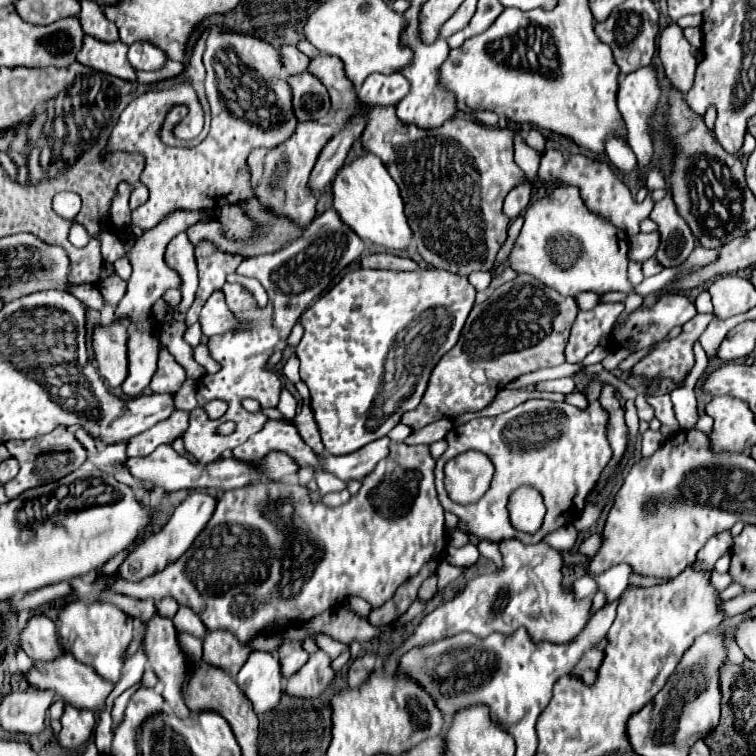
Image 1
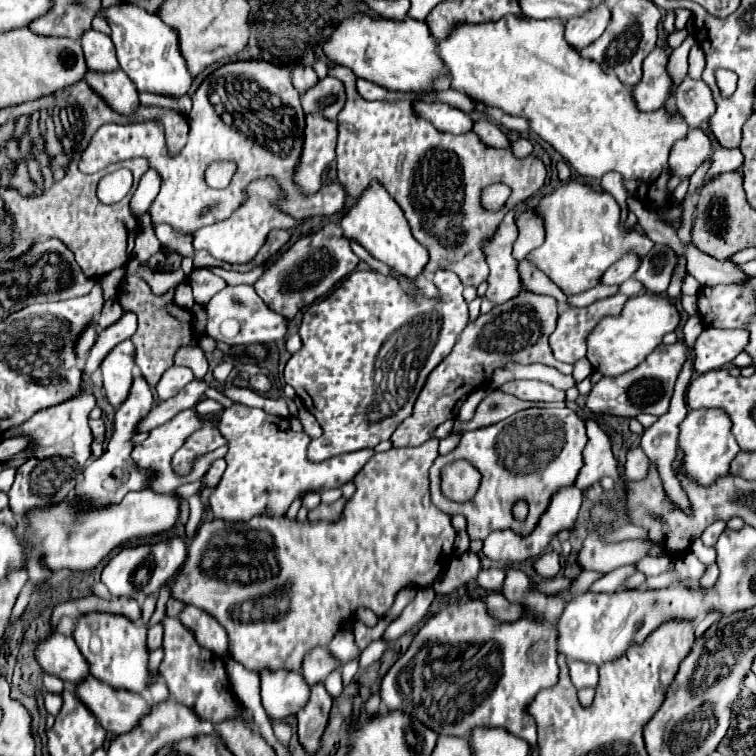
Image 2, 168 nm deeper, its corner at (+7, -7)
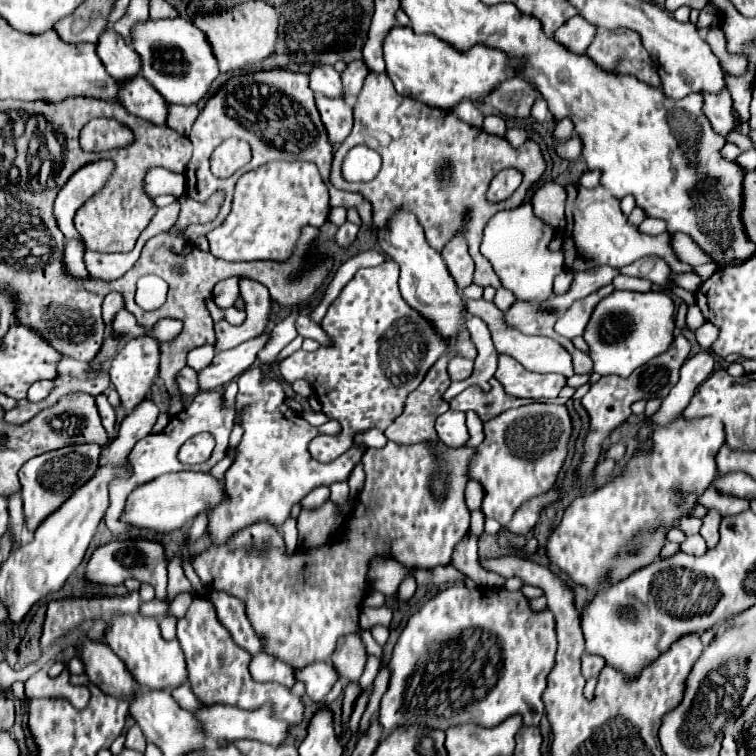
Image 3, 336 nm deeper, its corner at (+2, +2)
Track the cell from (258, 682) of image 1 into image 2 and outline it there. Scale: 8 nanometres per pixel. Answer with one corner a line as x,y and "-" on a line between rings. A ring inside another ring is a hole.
262,670
262,704
272,718
286,718
306,706
310,684
300,672

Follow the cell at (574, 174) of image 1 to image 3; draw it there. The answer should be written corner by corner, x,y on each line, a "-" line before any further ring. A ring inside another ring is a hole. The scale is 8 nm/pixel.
559,121
555,127
553,136
559,143
567,143
573,135
573,123
571,121

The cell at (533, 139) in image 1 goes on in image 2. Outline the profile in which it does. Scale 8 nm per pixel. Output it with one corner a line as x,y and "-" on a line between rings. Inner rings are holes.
518,138
518,140
512,140
510,142
510,148
514,152
516,158
526,158
532,154
532,144
526,140
526,138

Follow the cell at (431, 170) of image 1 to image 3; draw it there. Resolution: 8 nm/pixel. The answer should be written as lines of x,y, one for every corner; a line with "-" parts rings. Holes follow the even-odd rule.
385,73
367,75
353,109
353,117
355,125
351,135
335,151
331,183
337,189
355,191
371,203
375,229
385,227
393,209
407,207
417,215
429,245
439,253
461,229
469,245
469,255
475,261
477,277
473,277
473,283
481,287
493,285
497,289
501,285
499,277
495,275
491,263
479,253
483,227
493,213
521,205
527,189
541,179
547,167
541,155
541,147
535,141
527,141
521,145
521,149
515,149
507,139
487,135
477,127
469,127
467,123
453,117
451,111
433,109
421,101
413,101
411,97
401,97
-
363,143
383,157
383,167
369,183
345,181
341,175
343,159
349,149
-
507,167
521,171
523,183
513,193
513,197
493,205
485,201
485,189
489,187
493,175

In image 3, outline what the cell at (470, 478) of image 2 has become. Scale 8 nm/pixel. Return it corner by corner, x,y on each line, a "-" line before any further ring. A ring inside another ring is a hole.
389,441
381,449
367,449
363,455
365,465
365,487
357,497
357,503
349,515
347,531
343,533
343,541
329,541
319,547
303,549
303,567
289,569
293,555
287,553
281,531
267,523
259,521
237,531
225,545
213,545
199,553
193,559
193,567
203,585
225,591
245,603
245,613
257,629
255,633
261,637
263,651
285,661
291,667
309,665
315,661
327,661
335,649
339,637
357,633
361,603
367,591
367,571
369,563
377,557
389,557
403,567
419,567
419,569
435,569
439,565
449,565
453,547
465,537
469,529
469,509
465,505
465,483
469,481
469,463
475,449
469,447
450,448
443,443
415,443
415,445
399,445
-
435,473
443,473
447,479
445,499
437,501
429,483

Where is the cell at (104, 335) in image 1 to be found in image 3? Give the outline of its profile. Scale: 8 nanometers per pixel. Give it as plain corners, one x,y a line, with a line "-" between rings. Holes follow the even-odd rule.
133,337
129,339
111,361
109,377
115,385
123,409
131,411
137,403
141,403
157,375
157,341
151,337

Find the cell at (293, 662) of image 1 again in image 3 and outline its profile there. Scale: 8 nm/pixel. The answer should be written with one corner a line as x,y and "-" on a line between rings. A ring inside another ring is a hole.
357,635
341,637
331,655
331,663
337,675
341,675
347,681
357,681
361,677
365,661
367,661
367,653

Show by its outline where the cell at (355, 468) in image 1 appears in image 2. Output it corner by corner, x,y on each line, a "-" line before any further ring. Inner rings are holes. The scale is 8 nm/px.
234,402
222,412
220,434
228,440
226,472
210,496
210,508
214,518
228,522
246,522
256,514
284,516
296,498
308,492
322,492
328,488
340,488
356,476
374,450
360,450
352,454
340,454
328,462
314,464
306,458
306,448
311,442
304,432
294,432
288,418
266,414
260,408

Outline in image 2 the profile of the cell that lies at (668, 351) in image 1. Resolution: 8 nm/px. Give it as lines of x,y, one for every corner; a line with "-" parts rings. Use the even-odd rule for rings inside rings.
678,340
672,346
660,344
640,366
636,366
634,370
616,376
616,378
602,378
592,386
592,392
586,398
586,406
596,414
596,416
638,416
640,412
648,412
654,416
662,416
668,412
668,404
672,398
672,390
674,390
674,382
676,376
686,360
688,352
684,346
684,340

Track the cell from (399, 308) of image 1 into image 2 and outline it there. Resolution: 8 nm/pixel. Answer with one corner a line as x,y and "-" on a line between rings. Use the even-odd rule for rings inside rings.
356,270
350,276
346,276
344,282
332,294
328,294
324,300
318,300
312,306
308,306
308,310
304,312
304,318
302,318
302,326
300,326
300,338
302,338
304,346
296,354
292,354
292,358
288,360
288,364
284,368
284,382
290,384
296,390
296,394
304,402
304,406
316,416
318,424
324,430
324,434
320,438
312,440
310,446
308,446
308,460
310,462
324,462
324,460
334,458
338,454
346,454
346,452
354,452
354,450
362,450
362,448
374,448
378,442
388,440
390,434
396,430
396,426
402,424
402,420
412,414
412,406
414,406
414,402
416,402
416,398
418,398
428,374
438,366
440,360
444,360
444,356
448,356
448,352
452,350
452,346
458,340
460,332
468,324
468,306
466,306
466,302
462,298
464,286
462,286
460,278
456,278
456,274
452,274
450,270
438,270
434,274
434,284
442,292
442,300
440,302
436,302
436,300
412,300
412,298
406,300
404,290
400,288
400,284
394,278
384,276
380,272
374,272
374,270

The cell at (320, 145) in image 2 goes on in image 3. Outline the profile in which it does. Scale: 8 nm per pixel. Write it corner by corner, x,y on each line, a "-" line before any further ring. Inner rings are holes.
317,95
317,109
321,115
321,121
327,129
327,137
331,145
341,143
353,127
353,107
343,99
329,99

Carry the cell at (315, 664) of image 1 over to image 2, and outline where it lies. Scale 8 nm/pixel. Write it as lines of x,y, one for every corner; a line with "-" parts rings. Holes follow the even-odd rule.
322,684
312,686
308,704
296,714
298,716
298,740
308,754
316,754
320,748
322,734
328,726
328,714
332,708
332,698

